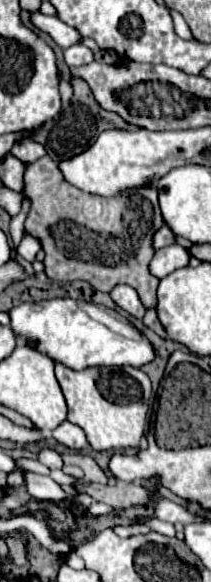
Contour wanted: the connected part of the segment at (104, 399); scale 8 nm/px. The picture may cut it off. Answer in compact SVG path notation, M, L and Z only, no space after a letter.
M57 364L55 376L69 404L69 422L85 430L87 442L91 444L93 450L111 450L111 448L117 450L117 448L137 448L139 446L139 440L143 438L147 425L147 413L149 412L147 400L151 400L151 380L147 378L143 370L121 366L121 368L87 368L87 370L75 372L67 368L65 364Z

